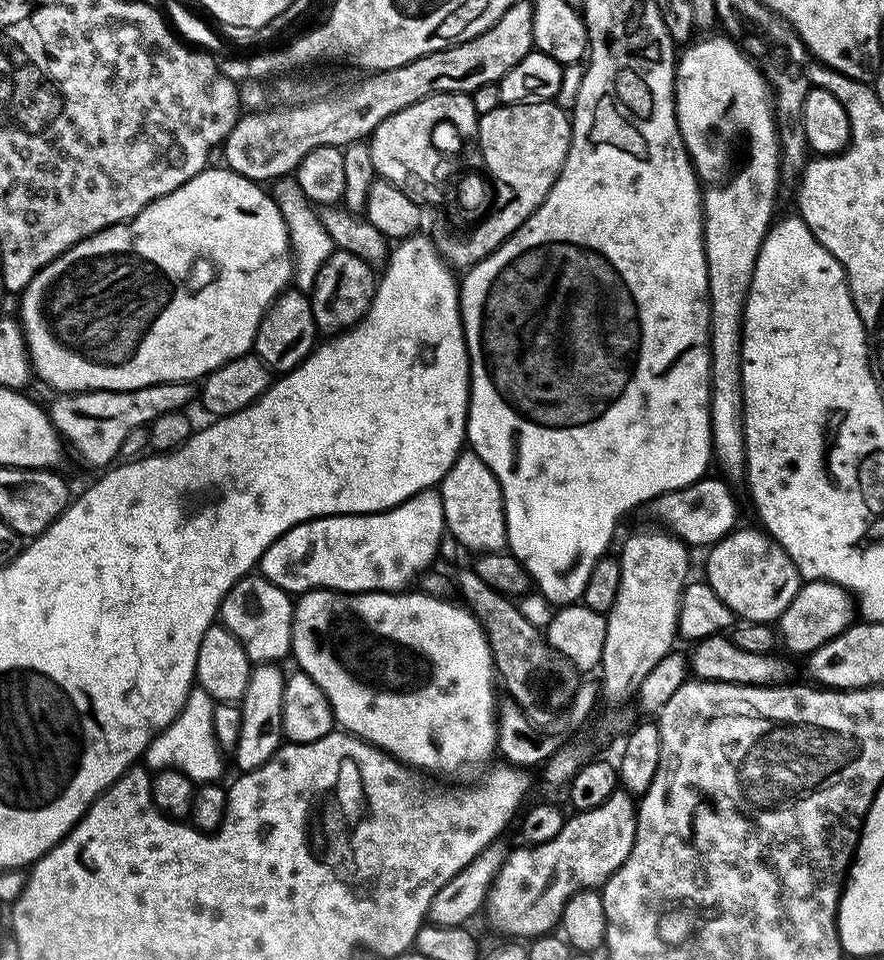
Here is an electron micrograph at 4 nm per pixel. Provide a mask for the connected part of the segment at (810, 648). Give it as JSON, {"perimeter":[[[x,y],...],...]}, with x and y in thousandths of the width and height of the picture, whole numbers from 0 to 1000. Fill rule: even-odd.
{"perimeter":[[[915,604],[906,607],[900,622],[882,641],[880,647],[881,666],[896,679],[917,681],[923,675],[930,674],[937,667],[941,667],[946,663],[952,661],[965,651],[964,638],[966,642],[965,622],[950,609],[939,608],[936,604]]]}

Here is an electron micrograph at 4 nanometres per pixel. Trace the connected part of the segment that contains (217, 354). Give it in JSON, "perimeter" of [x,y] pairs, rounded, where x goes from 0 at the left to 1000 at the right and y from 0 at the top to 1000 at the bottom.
{"perimeter":[[[248,173],[249,175],[232,174],[230,179],[225,179],[219,185],[215,185],[206,194],[201,194],[201,198],[197,198],[192,202],[188,202],[183,206],[179,206],[174,210],[170,210],[152,226],[150,229],[141,229],[138,233],[131,233],[127,238],[117,238],[114,242],[109,242],[105,246],[98,246],[96,250],[89,250],[81,258],[76,258],[66,269],[61,269],[48,281],[43,281],[43,285],[38,285],[38,290],[34,293],[23,313],[23,329],[20,328],[20,336],[27,347],[27,357],[31,358],[31,370],[34,376],[35,386],[50,400],[55,400],[63,407],[63,410],[89,410],[92,408],[149,408],[153,404],[164,404],[171,400],[191,400],[198,396],[207,396],[209,398],[222,398],[227,394],[234,393],[235,389],[241,388],[244,383],[250,383],[256,377],[260,377],[270,371],[279,371],[286,366],[290,357],[290,345],[294,339],[294,333],[300,325],[308,320],[310,314],[322,303],[321,300],[333,288],[333,272],[328,261],[326,252],[326,241],[321,234],[317,220],[312,215],[312,209],[308,207],[302,199],[299,200],[293,191],[288,188],[279,188],[277,183],[270,183],[268,179],[264,179],[257,173]]]}

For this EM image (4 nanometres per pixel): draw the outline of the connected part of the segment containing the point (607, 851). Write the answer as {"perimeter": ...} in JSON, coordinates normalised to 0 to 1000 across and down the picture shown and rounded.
{"perimeter":[[[699,823],[689,833],[679,841],[669,842],[666,845],[653,845],[648,851],[641,851],[636,865],[630,869],[633,873],[629,881],[633,883],[631,888],[631,899],[627,908],[627,914],[622,922],[611,933],[605,945],[594,949],[592,955],[576,963],[581,971],[614,971],[623,972],[632,961],[633,954],[638,950],[641,938],[656,928],[674,927],[682,924],[686,917],[704,902],[714,888],[718,877],[721,839],[712,826]]]}

